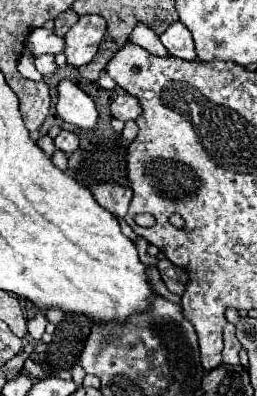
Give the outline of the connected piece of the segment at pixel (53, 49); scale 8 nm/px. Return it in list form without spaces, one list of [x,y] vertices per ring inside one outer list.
[[[36,28],[26,42],[26,48],[38,56],[38,54],[60,54],[64,50],[64,38],[56,36],[52,30]]]

